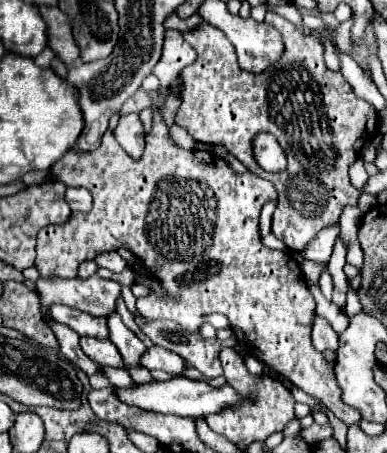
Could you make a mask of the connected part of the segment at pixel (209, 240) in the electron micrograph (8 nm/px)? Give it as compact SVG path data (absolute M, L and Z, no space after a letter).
M159 110L153 112L153 128L151 128L151 134L147 136L147 144L145 144L145 150L143 150L143 156L141 158L131 158L119 144L117 140L113 140L113 132L107 130L105 136L103 136L103 142L97 150L91 150L91 152L67 152L57 164L55 168L51 170L51 174L55 178L59 178L61 182L65 182L69 188L87 188L93 196L93 208L91 212L87 214L71 214L71 218L63 224L63 226L45 226L39 230L37 234L37 260L35 260L35 268L39 270L39 276L41 278L49 278L49 276L57 276L57 278L75 278L77 276L77 266L83 262L83 260L93 260L97 254L101 252L109 252L109 250L117 250L117 248L127 248L131 250L137 258L143 260L143 264L149 268L149 272L163 284L165 290L169 290L169 300L161 300L157 296L145 296L145 298L137 298L137 312L141 316L141 320L145 324L149 322L155 322L155 320L173 320L177 322L183 330L187 332L197 332L199 326L203 324L201 318L203 314L209 314L209 312L221 312L229 318L229 324L239 340L239 344L245 344L245 350L259 358L261 362L265 362L269 368L273 368L275 372L279 372L281 376L289 376L289 382L293 382L297 388L301 388L303 392L307 392L309 396L317 398L323 402L323 406L327 406L339 420L343 420L347 426L355 424L361 416L357 410L349 408L347 404L341 402L341 394L339 394L339 386L335 384L335 374L333 374L333 364L327 364L323 354L317 352L311 344L311 326L313 326L313 316L315 316L315 298L311 296L309 292L309 286L301 274L301 268L299 264L293 260L291 254L287 252L277 252L277 250L271 250L271 248L265 248L263 242L261 242L261 234L259 234L259 212L263 208L263 204L267 200L275 200L277 198L277 192L273 188L271 182L255 176L253 172L245 172L245 174L237 174L231 170L231 166L221 158L221 156L215 156L211 152L203 152L203 150L183 150L179 148L171 134L169 134L169 126L165 124L165 120L161 118Z

